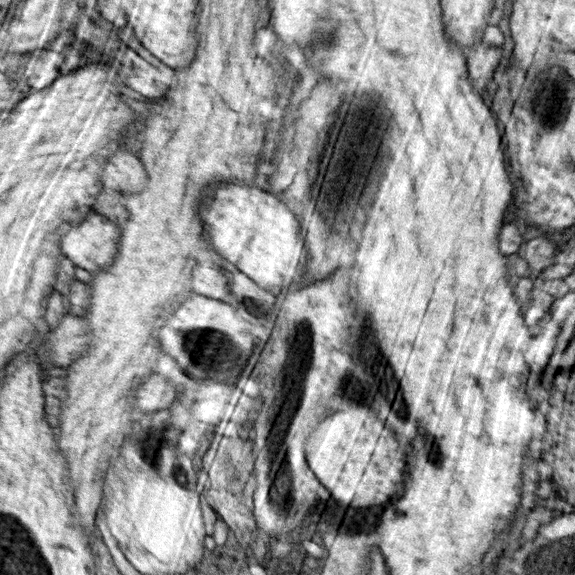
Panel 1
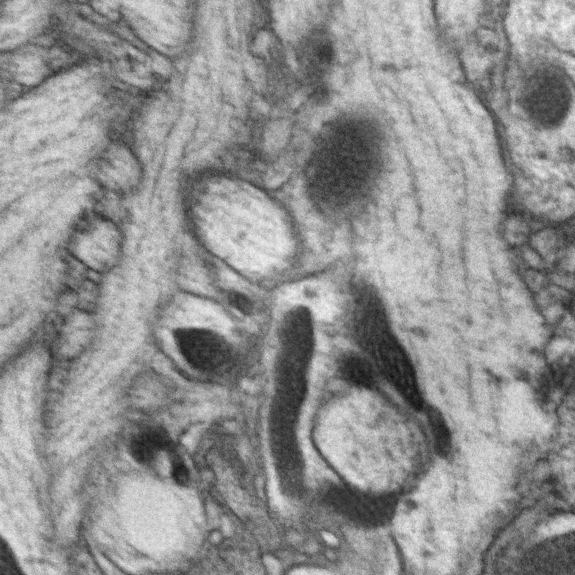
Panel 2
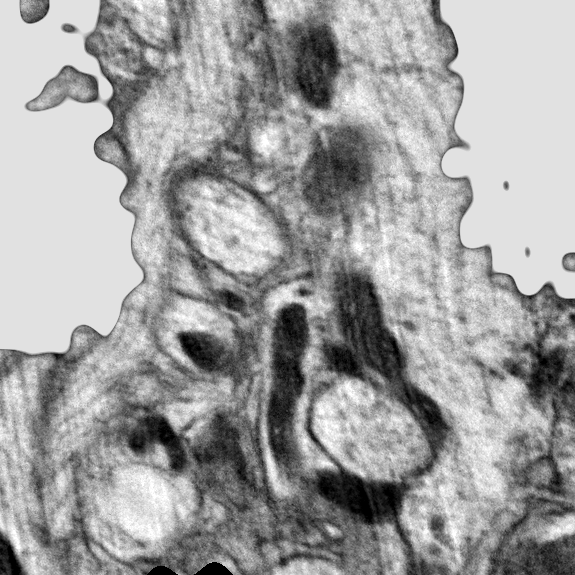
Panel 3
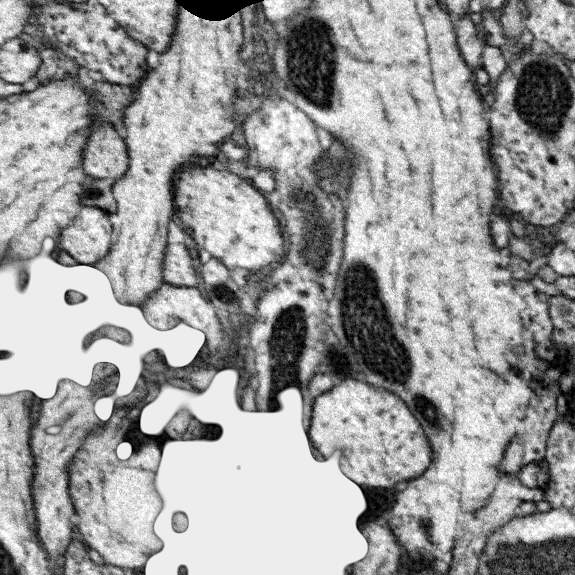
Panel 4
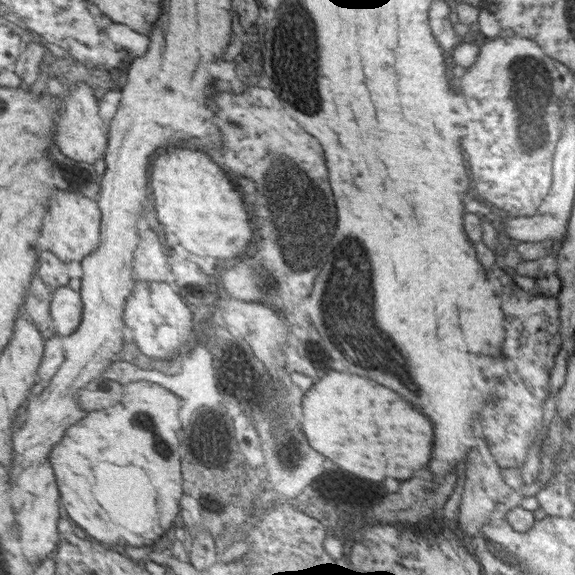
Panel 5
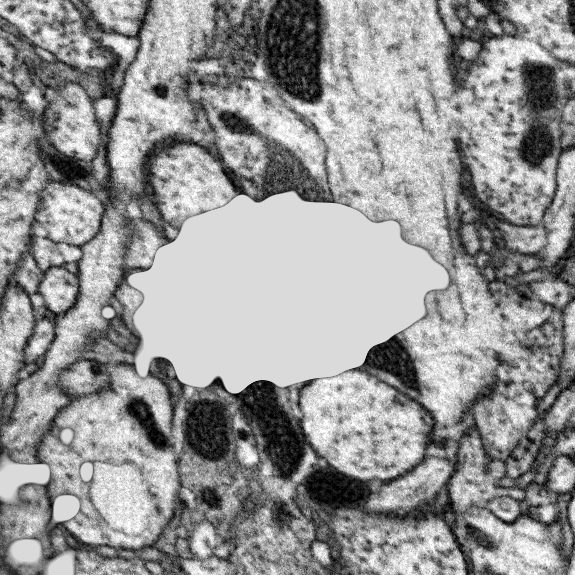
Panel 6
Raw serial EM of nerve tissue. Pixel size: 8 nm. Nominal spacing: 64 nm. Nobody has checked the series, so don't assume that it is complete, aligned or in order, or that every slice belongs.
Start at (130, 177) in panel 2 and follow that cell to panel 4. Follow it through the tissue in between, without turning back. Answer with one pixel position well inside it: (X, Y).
(108, 157)

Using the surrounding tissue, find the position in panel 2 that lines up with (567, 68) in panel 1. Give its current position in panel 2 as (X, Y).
(563, 68)

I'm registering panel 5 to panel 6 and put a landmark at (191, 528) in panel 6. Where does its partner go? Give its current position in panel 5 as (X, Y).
(186, 530)

